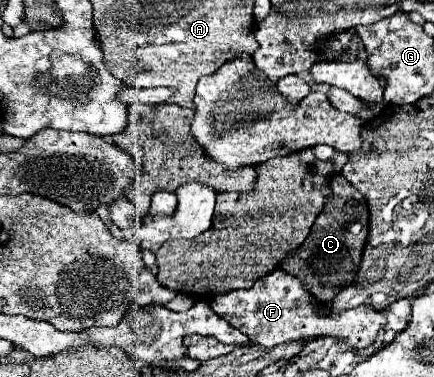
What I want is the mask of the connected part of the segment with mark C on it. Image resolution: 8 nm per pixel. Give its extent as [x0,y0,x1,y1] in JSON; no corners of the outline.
[279,175,369,303]

